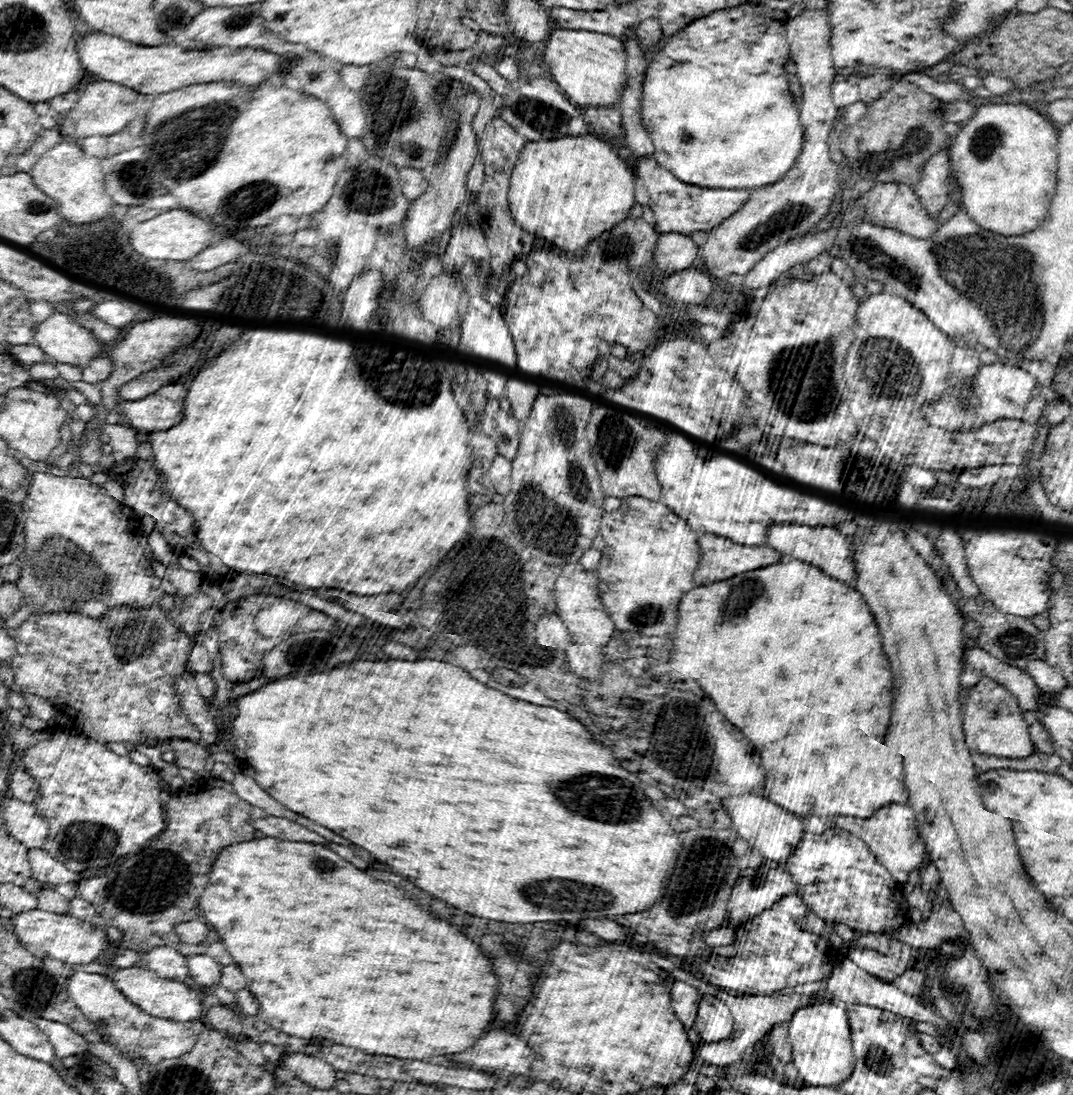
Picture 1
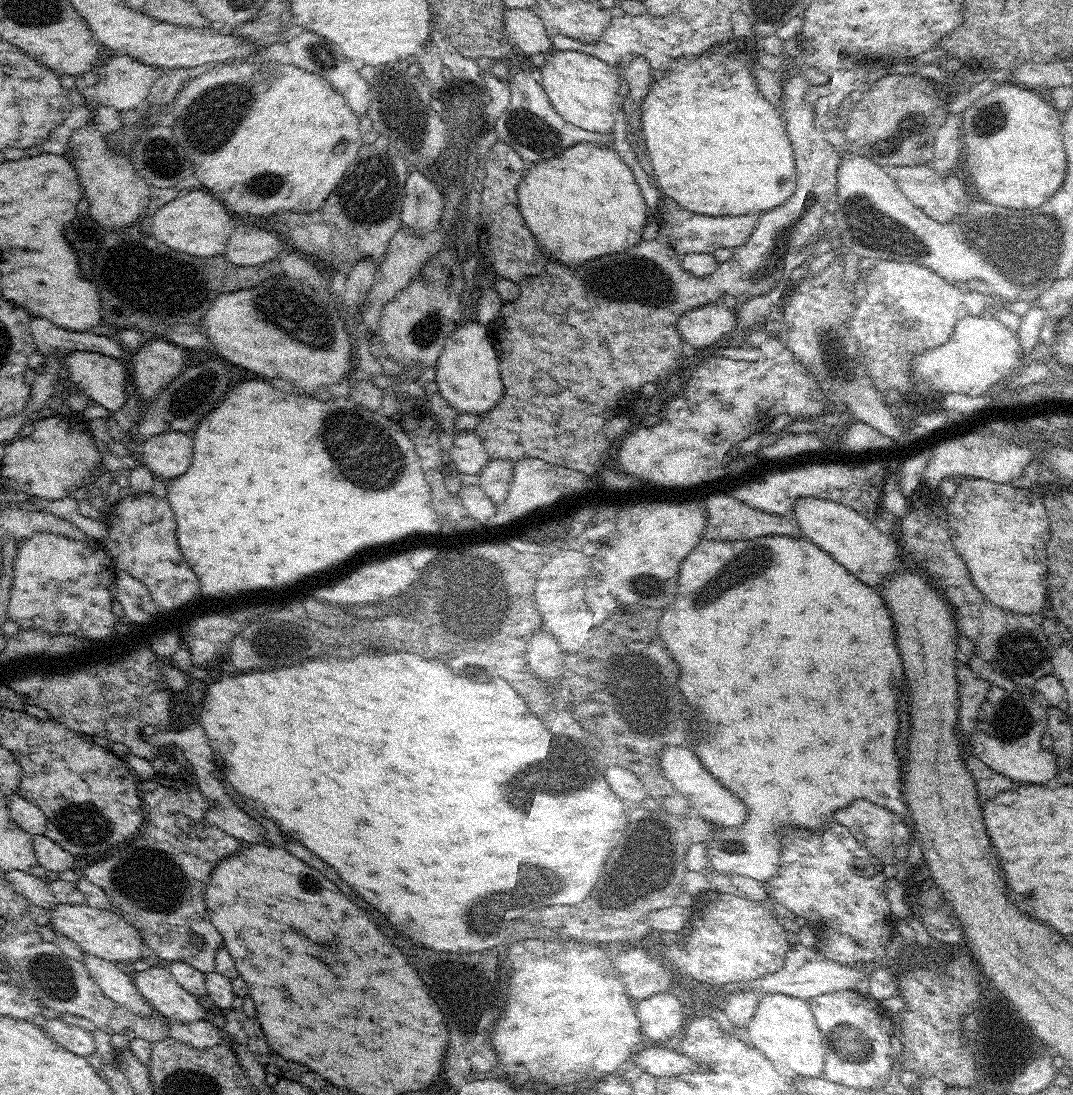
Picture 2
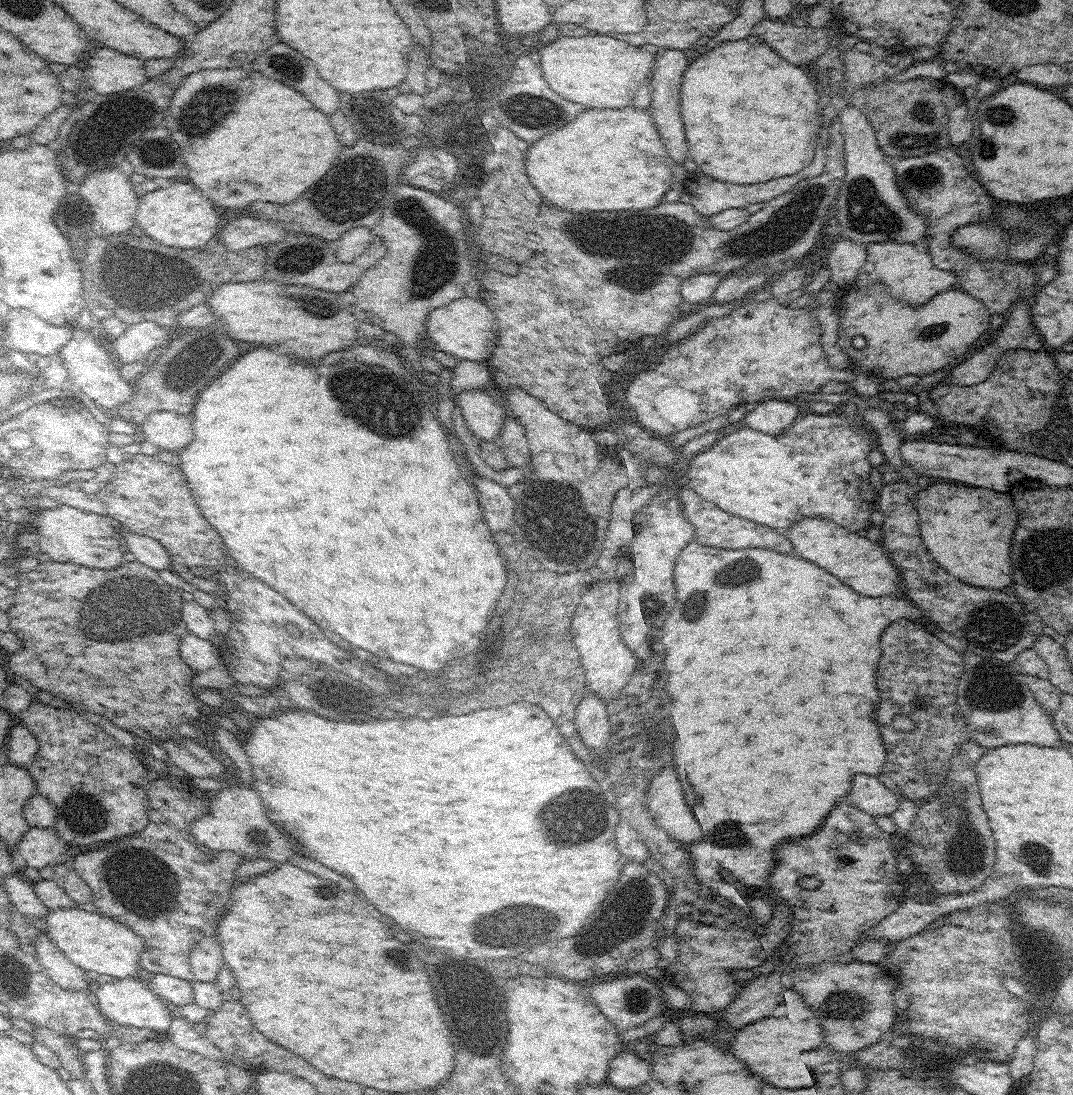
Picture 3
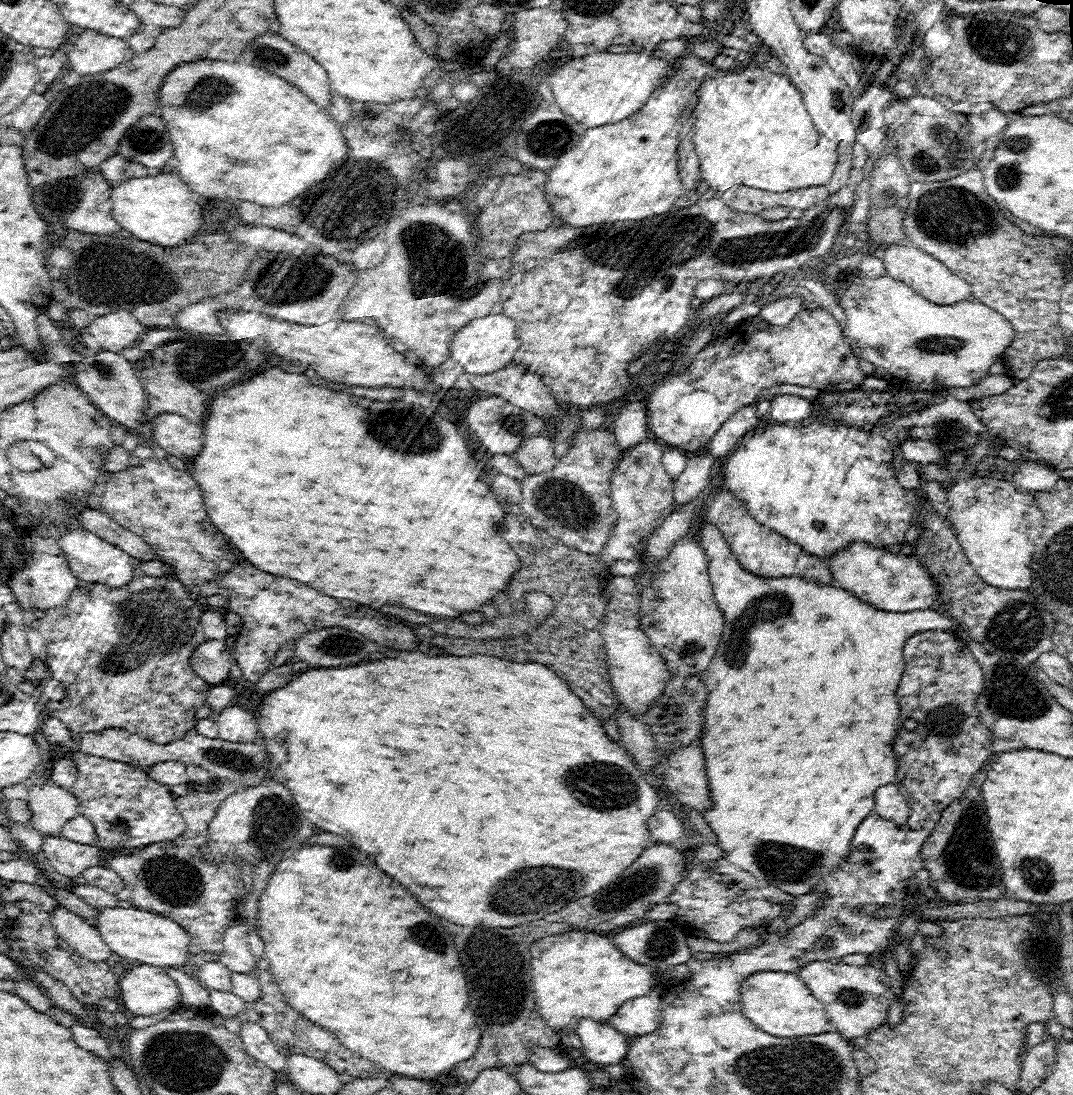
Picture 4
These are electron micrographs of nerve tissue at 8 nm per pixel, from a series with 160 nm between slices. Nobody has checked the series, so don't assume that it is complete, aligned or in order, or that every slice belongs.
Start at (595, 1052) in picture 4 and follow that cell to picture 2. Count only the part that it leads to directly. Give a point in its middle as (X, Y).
(659, 1063)

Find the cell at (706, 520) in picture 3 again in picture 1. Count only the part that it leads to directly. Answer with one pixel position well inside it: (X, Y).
(723, 560)

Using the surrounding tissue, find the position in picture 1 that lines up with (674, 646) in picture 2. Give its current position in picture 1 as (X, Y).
(709, 692)

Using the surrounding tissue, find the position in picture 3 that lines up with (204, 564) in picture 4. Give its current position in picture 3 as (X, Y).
(193, 554)

